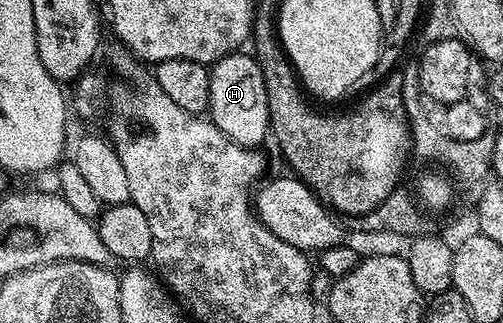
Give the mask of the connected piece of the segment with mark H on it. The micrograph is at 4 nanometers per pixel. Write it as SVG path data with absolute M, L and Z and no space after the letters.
M241 51L230 53L210 68L209 119L232 142L245 148L258 148L270 132L268 98L264 86L262 66L253 55L242 56Z

